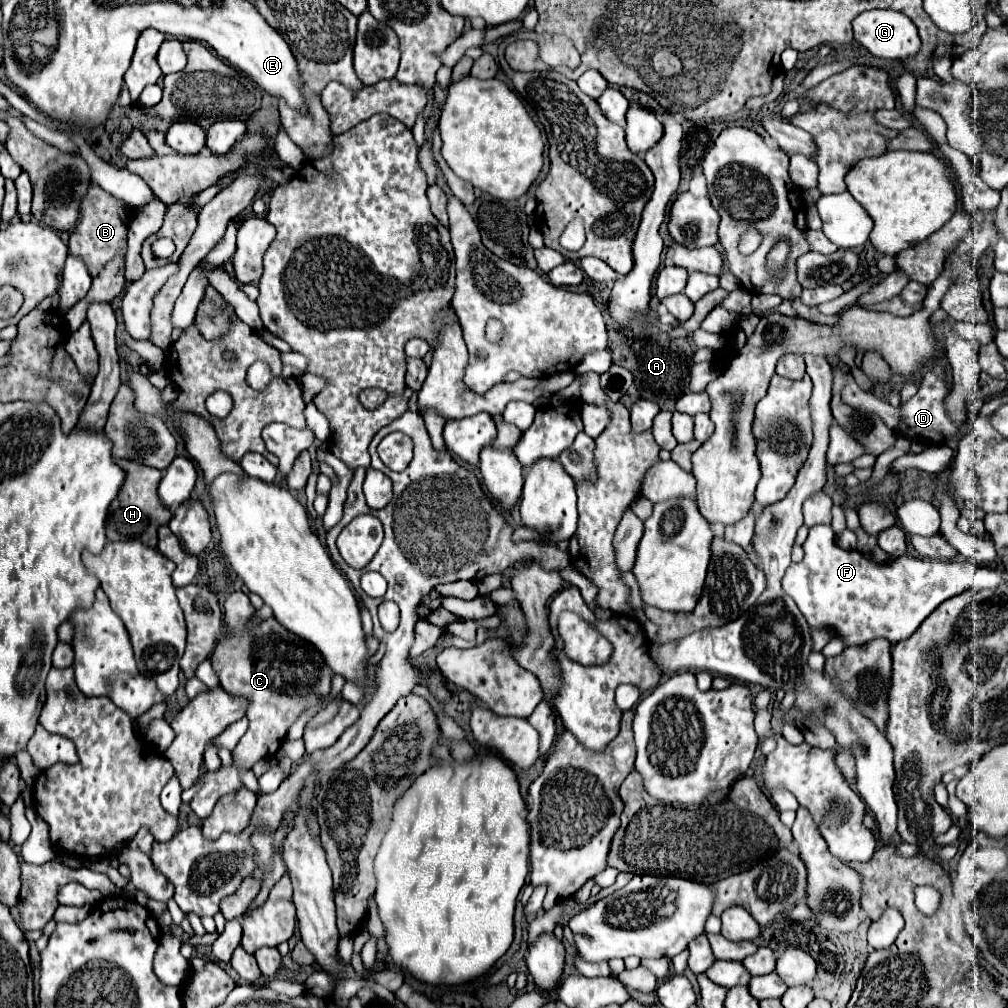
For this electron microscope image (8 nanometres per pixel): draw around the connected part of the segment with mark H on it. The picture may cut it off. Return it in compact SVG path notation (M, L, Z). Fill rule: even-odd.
M119 461L123 471L127 473L125 485L121 487L117 499L109 507L107 517L107 539L109 541L121 541L121 539L139 539L141 543L155 547L157 545L157 529L161 525L167 525L173 517L171 509L165 507L157 495L157 487L161 481L161 471L153 467L145 467L141 463L133 461Z

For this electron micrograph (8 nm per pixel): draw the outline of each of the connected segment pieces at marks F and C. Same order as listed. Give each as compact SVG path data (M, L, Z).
M829 525L809 529L803 549L803 561L791 563L785 571L783 591L793 597L811 629L825 629L843 639L847 647L865 645L877 637L889 639L893 645L905 641L943 601L967 589L997 587L1003 581L1001 571L979 567L973 561L931 561L903 555L877 565L859 551L841 549Z
M235 591L227 597L227 639L217 643L211 661L213 667L219 669L221 687L227 693L235 693L249 701L245 711L249 719L249 729L233 749L233 763L229 767L221 766L219 771L208 772L202 779L195 781L195 786L199 785L199 791L189 805L201 819L211 815L215 803L223 795L243 787L239 771L251 769L255 761L275 755L287 735L287 729L293 725L299 713L307 707L317 705L331 689L331 669L325 667L321 655L307 641L269 621L263 621L251 631L245 631L245 625L253 613L255 609L243 591Z

